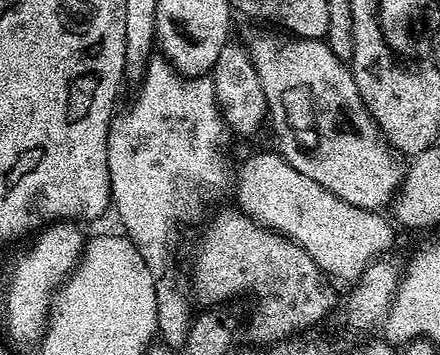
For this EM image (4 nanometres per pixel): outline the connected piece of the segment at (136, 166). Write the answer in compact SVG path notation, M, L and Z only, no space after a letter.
M164 58L150 59L149 65L145 67L145 77L136 85L137 97L133 100L133 105L129 108L126 116L121 114L114 115L113 121L109 124L109 137L107 138L107 166L109 167L109 177L111 178L111 208L121 219L124 235L129 237L129 241L143 254L143 262L152 270L154 276L161 278L169 268L169 251L173 248L173 231L177 228L177 223L181 218L189 213L193 208L195 198L201 200L205 192L213 192L216 188L221 188L229 180L229 164L223 158L223 146L227 129L224 120L221 118L221 112L217 108L217 99L213 89L213 81L208 75L194 76L186 78Z

